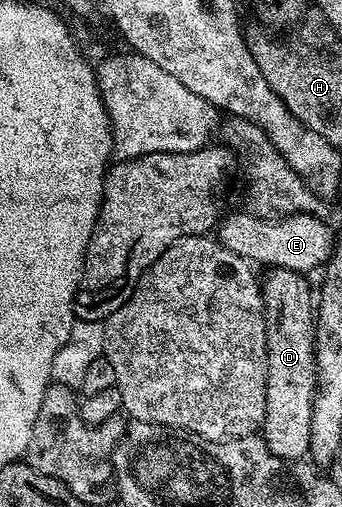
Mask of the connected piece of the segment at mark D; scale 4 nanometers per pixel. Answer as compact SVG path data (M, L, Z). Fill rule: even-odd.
M279 267L268 274L261 284L266 320L266 402L261 437L273 456L290 464L306 459L309 454L312 396L316 386L315 306L304 275Z

